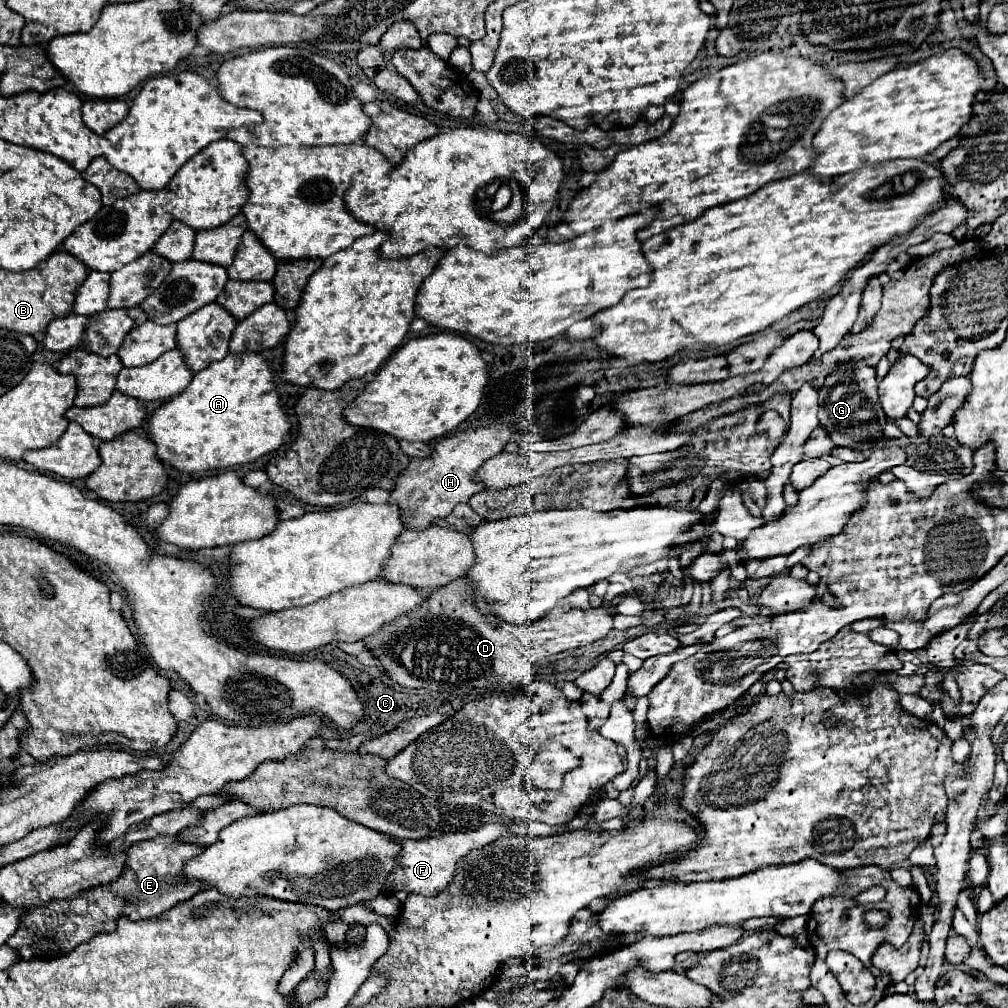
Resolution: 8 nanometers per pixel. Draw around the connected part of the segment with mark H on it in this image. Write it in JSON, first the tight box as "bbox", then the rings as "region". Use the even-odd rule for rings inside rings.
{"bbox":[389,423,517,529],"region":[[[505,423],[457,431],[441,439],[433,447],[431,457],[413,459],[409,463],[409,469],[405,469],[401,477],[397,477],[397,485],[391,491],[389,499],[389,503],[397,503],[401,507],[405,527],[425,529],[433,523],[433,517],[447,517],[457,503],[467,503],[471,495],[483,491],[485,485],[475,481],[475,473],[487,459],[503,453],[505,445],[515,433],[517,427]]]}

